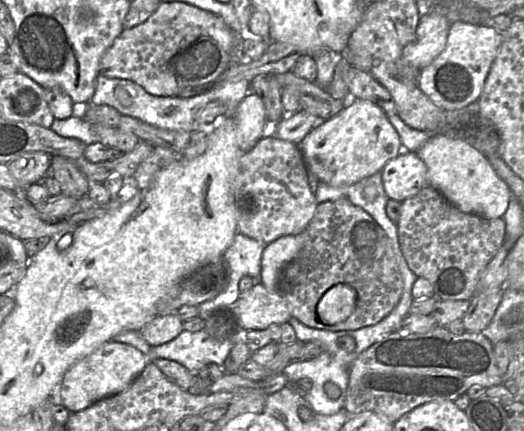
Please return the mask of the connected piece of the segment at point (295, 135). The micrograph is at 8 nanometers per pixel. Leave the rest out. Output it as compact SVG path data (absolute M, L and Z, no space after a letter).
M304 108L294 115L287 115L277 123L275 136L279 139L299 144L313 129L328 119L322 119Z

